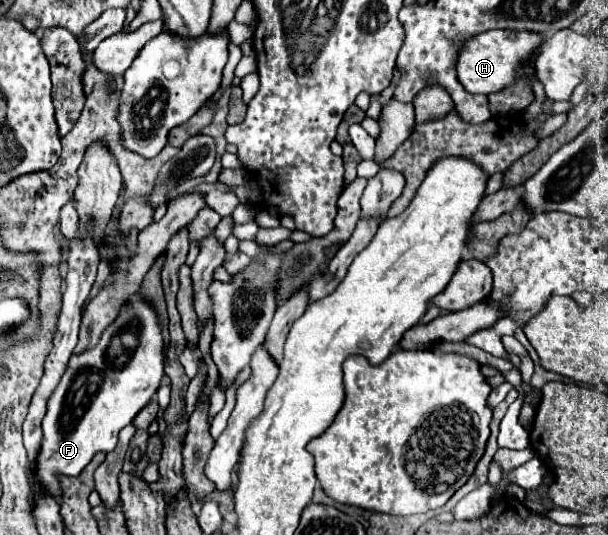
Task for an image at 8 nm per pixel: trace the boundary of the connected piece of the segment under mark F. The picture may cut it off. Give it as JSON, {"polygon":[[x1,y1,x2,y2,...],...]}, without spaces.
{"polygon":[[133,299,133,301,129,303,129,309,123,309,123,311,119,313,119,317,105,329,105,333,101,335,101,341,97,343,97,347,93,347,93,349,89,349,89,351,85,351,85,353,81,353,81,355,71,355,69,367,67,367,61,383,57,385,57,391,53,393,53,397,51,397,49,403,47,403,47,415,45,415,45,419,43,419,43,445,41,445,41,453,39,453,39,457,37,457,37,467,35,467,35,473,37,473,39,483,41,483,51,495,57,497,61,491,59,491,59,483,57,483,55,475,79,475,79,473,83,471,83,467,93,459,93,455,95,455,97,451,105,451,105,453,107,453,107,451,113,451,115,445,117,445,117,435,119,435,119,431,121,431,125,425,129,425,129,423,133,421,133,417,151,401,151,397,155,395,155,391,157,391,157,387,159,387,159,383,161,383,161,377,163,377,163,337,161,337,161,329,159,329,159,319,157,319,155,311,151,309,151,305,149,305,147,301,143,301,143,299]]}

